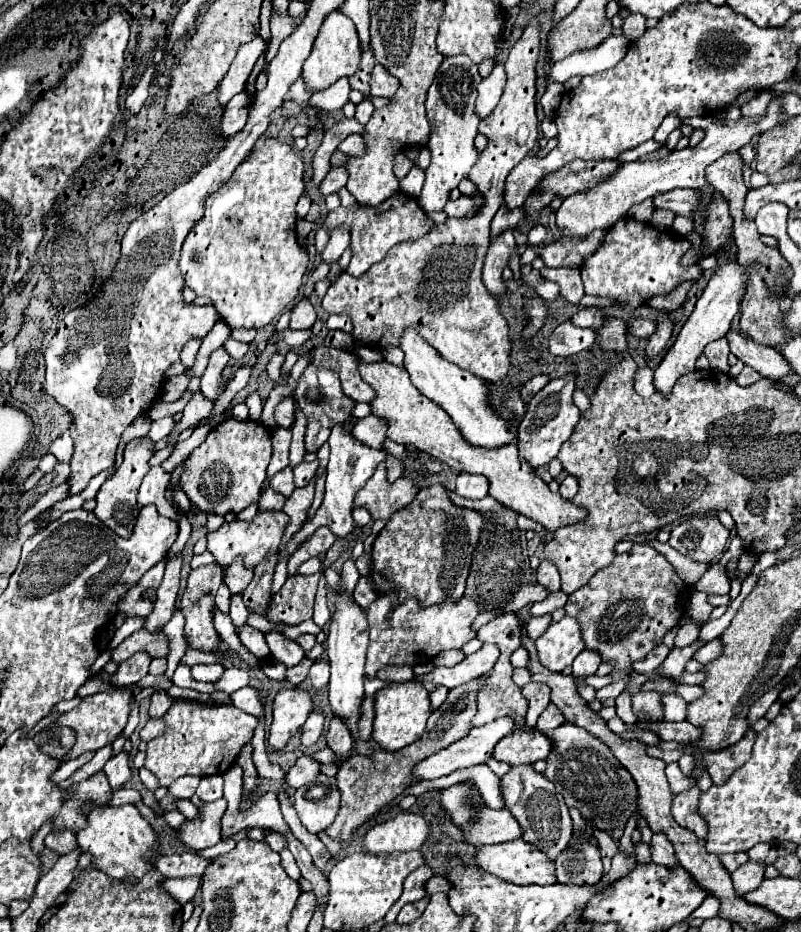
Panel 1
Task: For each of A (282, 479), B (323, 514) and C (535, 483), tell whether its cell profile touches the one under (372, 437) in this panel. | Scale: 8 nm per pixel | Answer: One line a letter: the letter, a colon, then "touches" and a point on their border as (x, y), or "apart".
A: apart
B: touches (365, 444)
C: touches (385, 422)

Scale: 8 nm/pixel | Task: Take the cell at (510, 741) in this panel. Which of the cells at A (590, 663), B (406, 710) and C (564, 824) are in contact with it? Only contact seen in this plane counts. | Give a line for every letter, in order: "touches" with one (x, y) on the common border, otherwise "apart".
A: apart
B: apart
C: touches (522, 764)

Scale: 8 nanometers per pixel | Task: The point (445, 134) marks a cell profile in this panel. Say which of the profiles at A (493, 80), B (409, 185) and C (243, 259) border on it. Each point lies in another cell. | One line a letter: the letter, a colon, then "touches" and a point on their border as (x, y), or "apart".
A: touches (476, 100)
B: touches (423, 184)
C: apart

